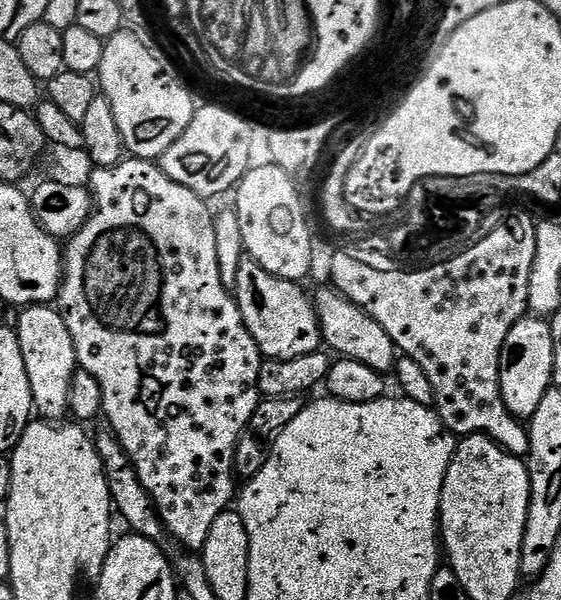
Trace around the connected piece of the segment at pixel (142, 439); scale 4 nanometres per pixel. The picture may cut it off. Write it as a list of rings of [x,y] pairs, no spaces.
[[[124,158],[111,168],[94,168],[88,187],[94,211],[90,213],[88,223],[65,245],[62,287],[58,289],[56,304],[68,326],[68,334],[72,334],[79,369],[92,374],[92,378],[100,382],[104,420],[110,423],[107,424],[109,431],[114,433],[128,454],[144,490],[148,490],[162,525],[183,549],[200,550],[208,538],[208,530],[212,530],[212,522],[216,522],[216,518],[220,518],[220,514],[231,507],[236,496],[234,453],[238,451],[239,439],[250,425],[260,399],[258,379],[264,357],[252,334],[248,334],[244,326],[238,301],[234,299],[231,289],[221,281],[216,258],[215,213],[206,205],[209,203],[203,197],[188,190],[188,186],[180,186],[180,182],[172,182],[172,178],[168,178],[168,174],[164,174],[155,161],[137,158]]]

